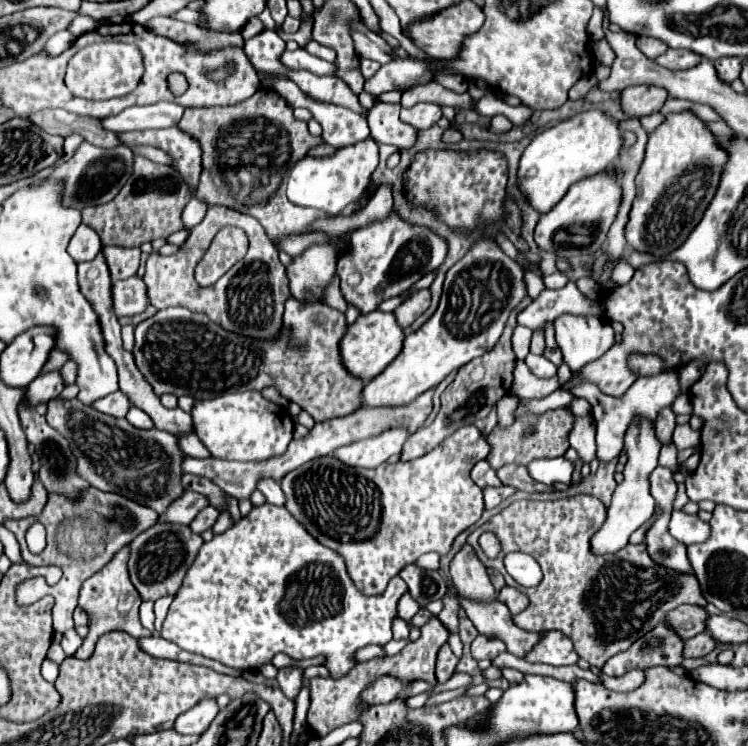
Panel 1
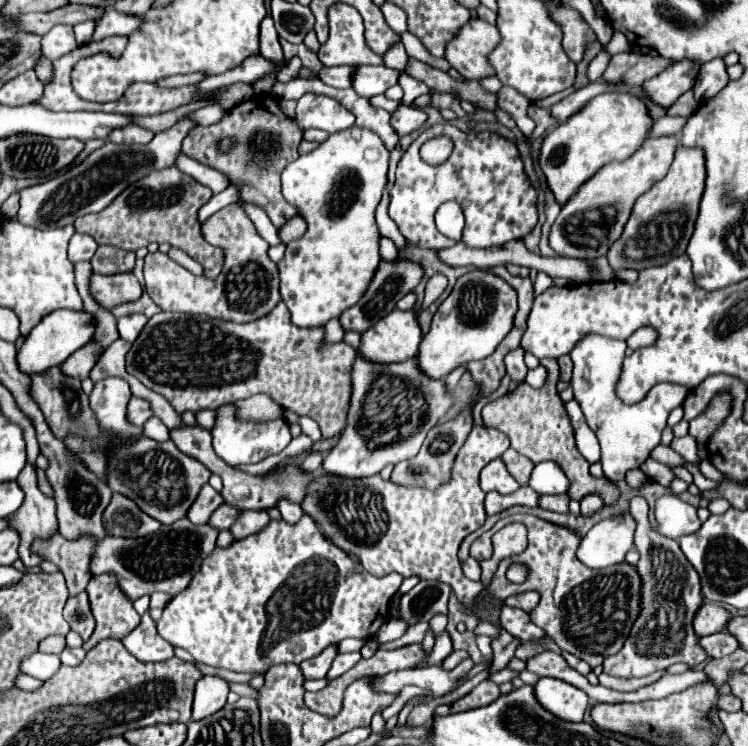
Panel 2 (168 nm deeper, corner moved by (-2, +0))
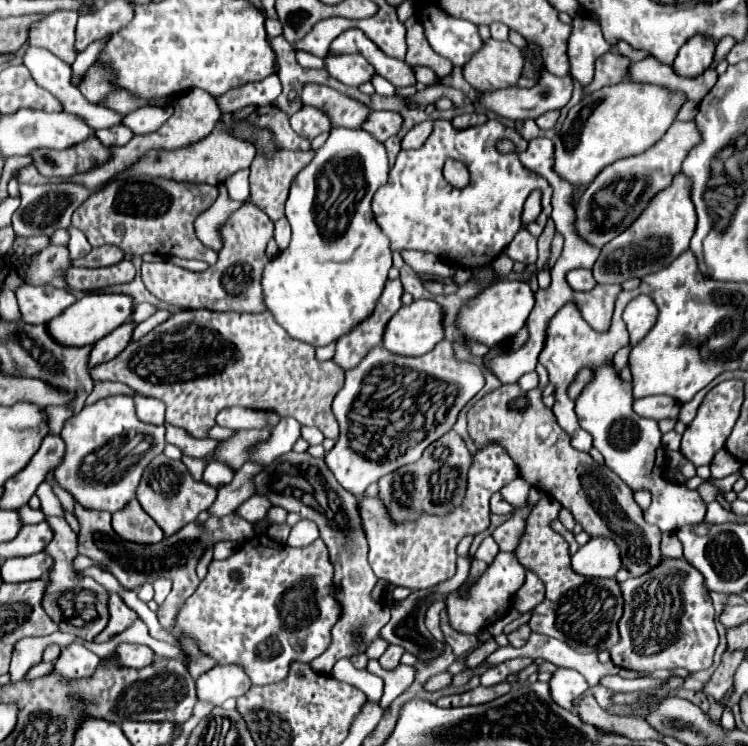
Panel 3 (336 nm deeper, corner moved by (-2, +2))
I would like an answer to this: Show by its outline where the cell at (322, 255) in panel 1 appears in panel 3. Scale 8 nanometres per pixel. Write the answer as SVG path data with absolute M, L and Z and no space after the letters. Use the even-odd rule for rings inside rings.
M332 128L330 138L316 150L312 162L296 174L286 200L286 218L292 226L292 242L276 258L272 258L262 276L264 302L276 322L288 336L312 346L326 346L348 334L358 322L368 318L384 290L388 270L392 266L390 242L380 230L372 214L372 198L384 182L388 182L388 152L382 142L376 142L366 130Z

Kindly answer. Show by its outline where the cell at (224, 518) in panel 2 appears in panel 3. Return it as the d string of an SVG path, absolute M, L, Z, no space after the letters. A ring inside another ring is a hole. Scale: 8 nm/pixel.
M254 496L254 498L248 498L248 502L244 502L244 504L236 510L236 514L242 516L242 518L248 518L248 522L254 524L254 522L258 522L258 520L262 520L262 518L266 516L268 508L270 508L268 498Z

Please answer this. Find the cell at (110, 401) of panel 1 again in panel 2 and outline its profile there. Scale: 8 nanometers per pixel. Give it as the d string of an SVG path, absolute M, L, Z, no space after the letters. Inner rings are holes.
M132 396L130 404L128 404L128 420L132 420L132 424L136 424L136 426L142 426L148 418L152 418L150 402Z

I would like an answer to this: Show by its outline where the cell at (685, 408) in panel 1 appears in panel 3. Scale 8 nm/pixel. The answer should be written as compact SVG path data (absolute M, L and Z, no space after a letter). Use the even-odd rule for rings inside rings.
M646 396L646 398L640 398L640 400L634 400L634 410L644 418L678 420L680 404L674 402L674 398L668 398L668 396Z

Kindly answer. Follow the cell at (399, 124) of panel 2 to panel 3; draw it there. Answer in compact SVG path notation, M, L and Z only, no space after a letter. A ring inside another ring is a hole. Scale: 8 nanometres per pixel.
M380 110L380 112L372 112L362 128L366 132L370 132L376 140L386 142L390 136L398 134L398 130L402 128L402 122L404 122L404 118L398 112Z

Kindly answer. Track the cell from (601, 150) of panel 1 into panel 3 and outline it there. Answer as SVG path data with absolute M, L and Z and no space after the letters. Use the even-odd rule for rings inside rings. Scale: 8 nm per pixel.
M630 80L586 94L574 108L568 110L568 116L554 138L556 174L572 186L588 186L608 164L642 154L654 146L674 122L674 116L684 100L684 94Z

